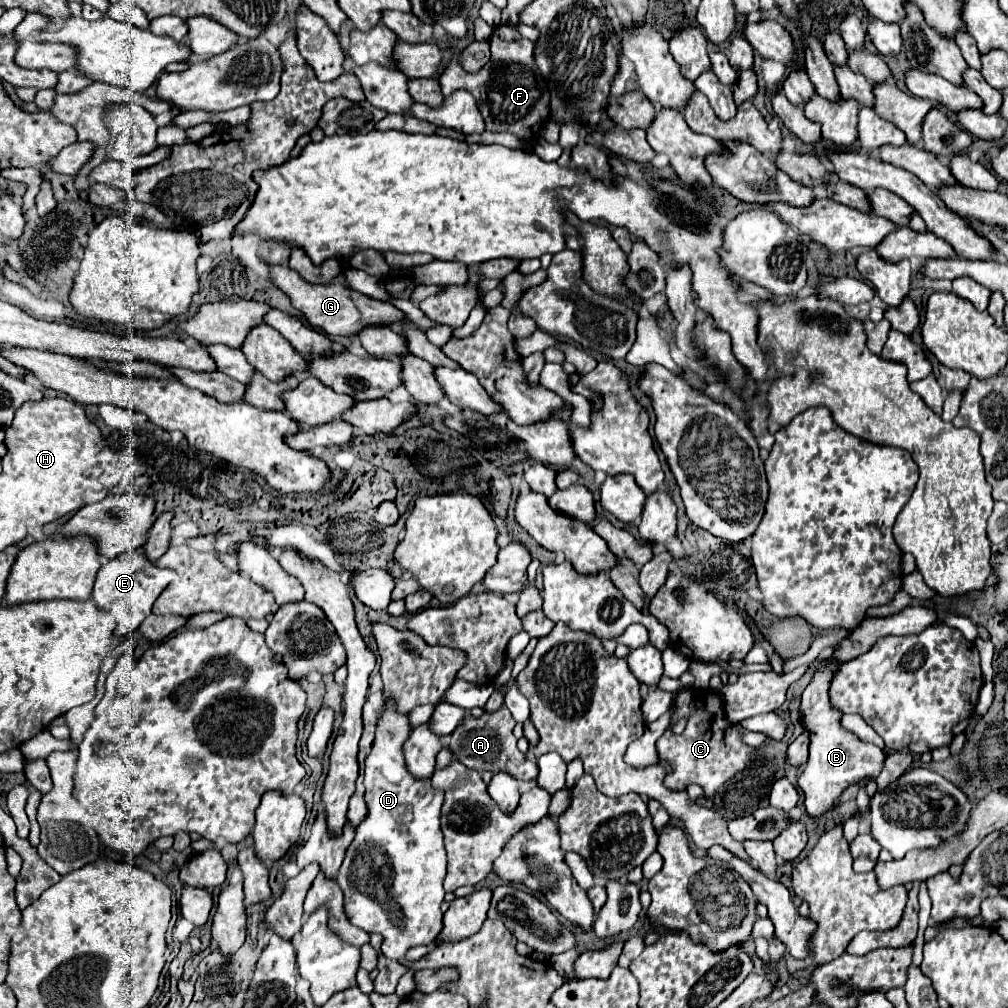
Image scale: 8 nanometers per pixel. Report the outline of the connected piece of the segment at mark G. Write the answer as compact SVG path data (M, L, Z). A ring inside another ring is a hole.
M268 266L268 268L270 268L272 284L276 284L276 288L282 290L292 300L292 306L304 314L308 324L324 330L328 336L334 336L334 334L352 336L358 330L362 330L366 324L394 324L404 320L404 314L396 306L388 302L372 300L356 290L350 290L346 284L334 284L334 282L310 284L302 280L302 276L298 276L298 272L294 272L288 266Z

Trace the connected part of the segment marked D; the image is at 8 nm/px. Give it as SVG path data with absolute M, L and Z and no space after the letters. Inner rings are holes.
M384 700L384 710L378 718L372 752L366 758L364 800L366 800L368 814L362 820L362 824L356 828L356 836L350 848L346 850L342 868L336 876L336 882L344 892L344 910L350 922L366 932L382 934L384 936L382 954L390 960L404 958L404 954L418 944L434 944L434 940L442 930L440 906L444 900L442 880L446 876L446 850L444 850L442 830L440 830L440 808L444 796L442 790L432 788L430 778L418 780L410 776L402 752L402 746L408 740L410 732L412 726L408 722L408 714L400 714L392 700Z

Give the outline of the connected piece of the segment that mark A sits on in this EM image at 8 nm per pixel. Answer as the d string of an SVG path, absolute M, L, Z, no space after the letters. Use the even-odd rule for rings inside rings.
M502 706L496 714L484 714L480 718L466 718L454 734L448 738L448 746L454 752L454 758L472 770L492 770L492 772L508 772L516 780L532 780L538 776L536 758L532 754L522 754L516 748L516 738L512 734L514 718L506 706Z

